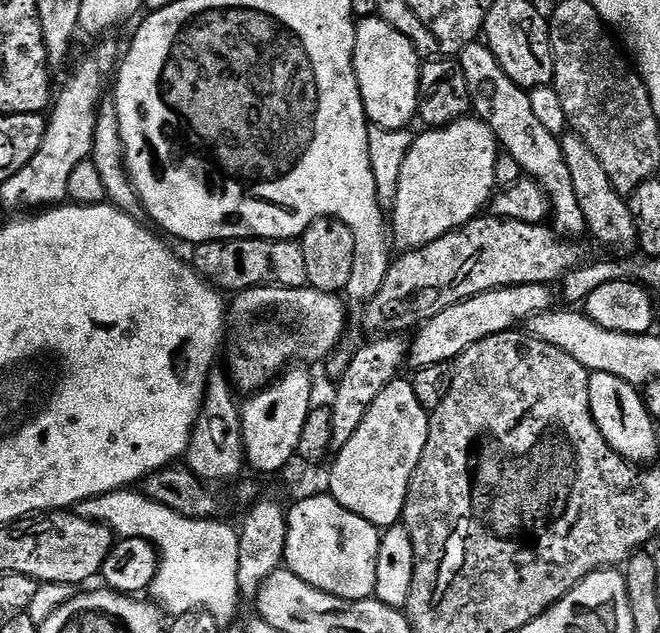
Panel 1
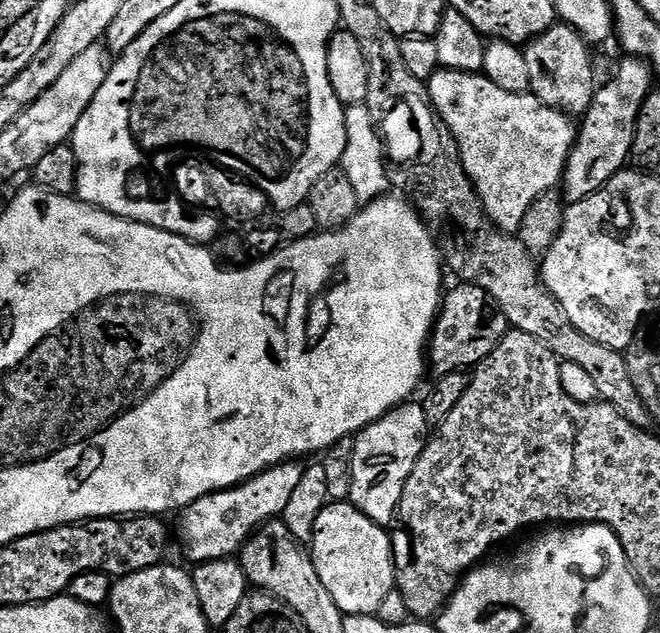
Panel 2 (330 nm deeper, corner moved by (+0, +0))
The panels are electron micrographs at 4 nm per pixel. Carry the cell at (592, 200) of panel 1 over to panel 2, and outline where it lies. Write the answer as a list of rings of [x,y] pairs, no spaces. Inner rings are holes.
[[[563,22],[546,34],[534,38],[523,49],[526,66],[530,70],[530,91],[546,106],[567,112],[573,118],[583,117],[598,87],[596,72],[592,69],[590,45],[573,28]]]

